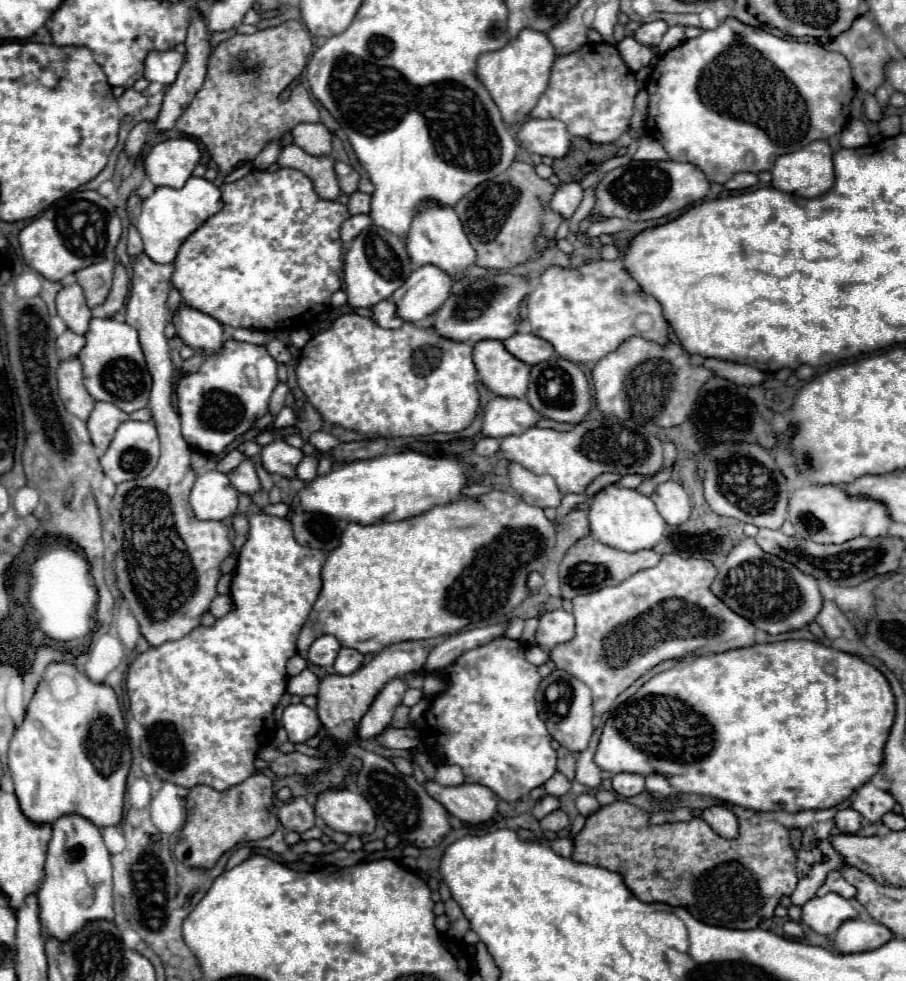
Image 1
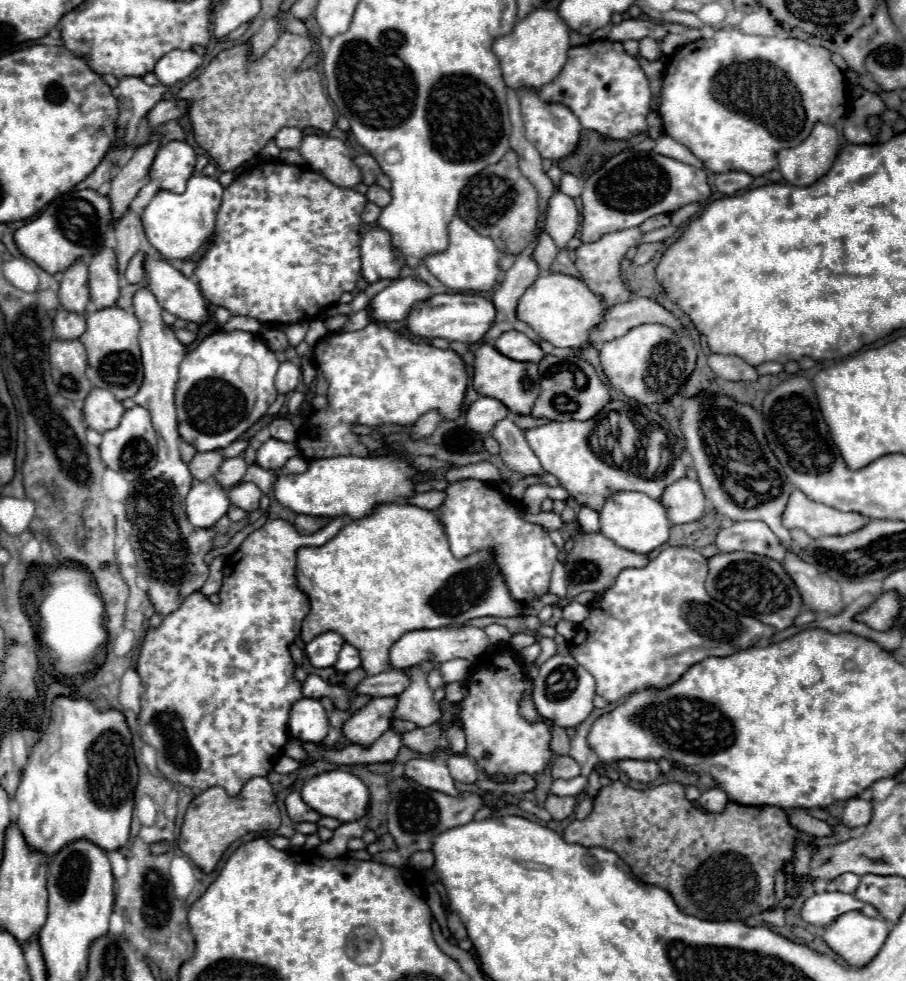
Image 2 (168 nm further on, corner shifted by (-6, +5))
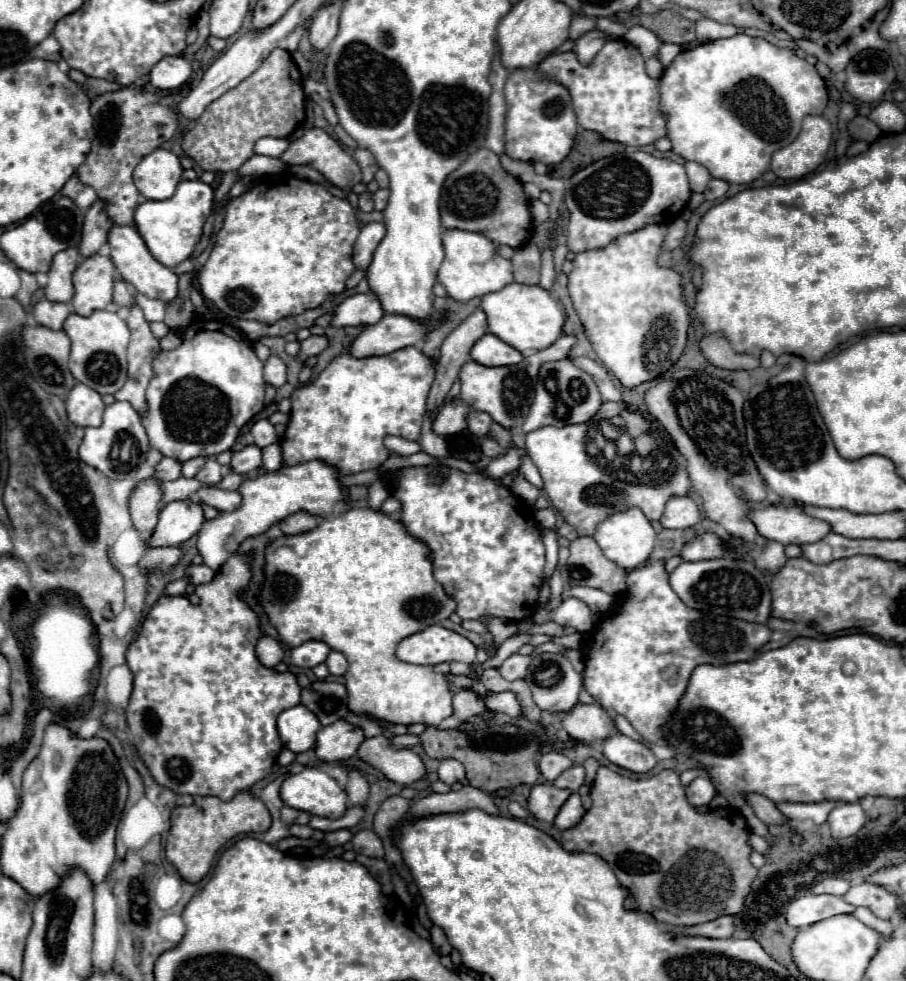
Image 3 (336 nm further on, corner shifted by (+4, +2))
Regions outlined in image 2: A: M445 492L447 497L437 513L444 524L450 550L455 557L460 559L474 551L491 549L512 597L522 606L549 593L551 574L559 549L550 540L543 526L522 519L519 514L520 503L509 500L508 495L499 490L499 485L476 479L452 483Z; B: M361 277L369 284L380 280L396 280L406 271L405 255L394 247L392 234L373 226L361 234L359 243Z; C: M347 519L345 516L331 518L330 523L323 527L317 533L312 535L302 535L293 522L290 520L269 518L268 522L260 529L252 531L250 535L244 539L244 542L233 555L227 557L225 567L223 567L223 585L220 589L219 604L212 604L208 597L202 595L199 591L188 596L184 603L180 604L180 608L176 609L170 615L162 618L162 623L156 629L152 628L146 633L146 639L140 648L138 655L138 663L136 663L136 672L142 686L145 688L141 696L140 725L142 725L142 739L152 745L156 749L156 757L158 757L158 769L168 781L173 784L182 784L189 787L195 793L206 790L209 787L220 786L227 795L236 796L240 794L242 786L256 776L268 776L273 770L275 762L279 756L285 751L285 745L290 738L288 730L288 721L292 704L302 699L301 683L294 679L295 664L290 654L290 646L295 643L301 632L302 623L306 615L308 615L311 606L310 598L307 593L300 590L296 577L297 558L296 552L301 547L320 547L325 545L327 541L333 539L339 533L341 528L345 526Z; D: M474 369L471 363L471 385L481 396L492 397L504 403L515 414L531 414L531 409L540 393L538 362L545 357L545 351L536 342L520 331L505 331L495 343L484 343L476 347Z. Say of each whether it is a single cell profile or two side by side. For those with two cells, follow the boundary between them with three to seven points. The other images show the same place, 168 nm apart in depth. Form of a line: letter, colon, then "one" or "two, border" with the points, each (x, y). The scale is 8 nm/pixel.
A: one
B: one
C: one
D: two, border (493, 343), (503, 354), (511, 358), (537, 364)

